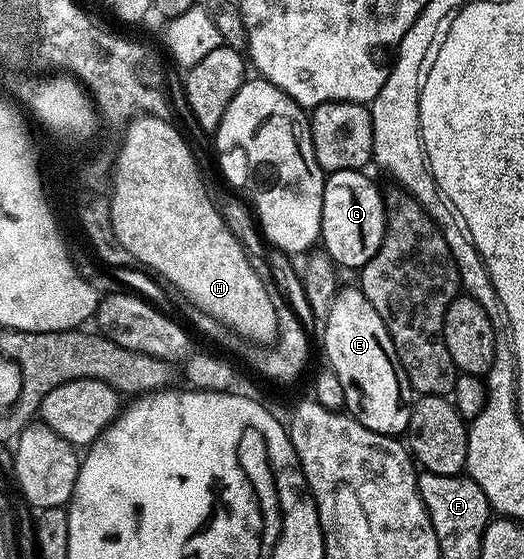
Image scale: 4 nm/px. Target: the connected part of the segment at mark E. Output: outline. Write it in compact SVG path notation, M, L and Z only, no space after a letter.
M341 288L337 292L334 307L330 311L330 319L323 324L324 353L328 356L327 364L338 375L338 383L342 383L344 403L347 412L355 417L370 431L400 435L410 423L410 415L414 404L414 390L398 355L394 351L394 339L390 331L386 331L386 323L382 323L382 315L370 307L359 288Z

